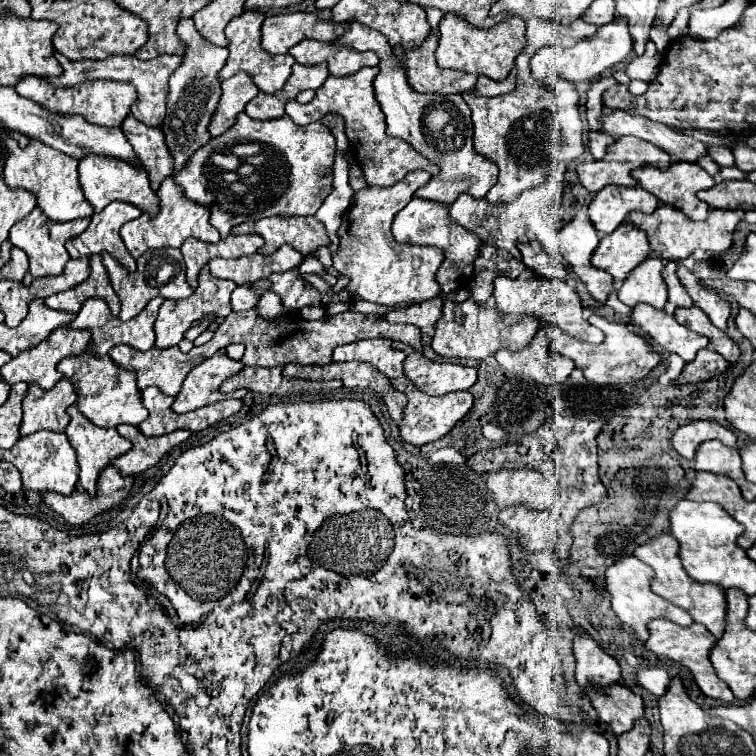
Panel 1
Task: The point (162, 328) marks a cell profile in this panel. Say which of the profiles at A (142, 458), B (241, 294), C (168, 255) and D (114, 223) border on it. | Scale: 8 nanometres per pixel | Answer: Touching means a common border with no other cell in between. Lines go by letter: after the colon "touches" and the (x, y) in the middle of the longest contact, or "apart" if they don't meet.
A: apart
B: touches (230, 298)
C: touches (180, 298)
D: apart

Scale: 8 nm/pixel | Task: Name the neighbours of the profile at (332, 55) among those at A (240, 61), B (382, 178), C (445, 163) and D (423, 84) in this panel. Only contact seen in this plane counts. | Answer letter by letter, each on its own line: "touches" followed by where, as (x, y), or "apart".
A: touches (293, 56)
B: touches (354, 71)
C: touches (360, 50)
D: apart

